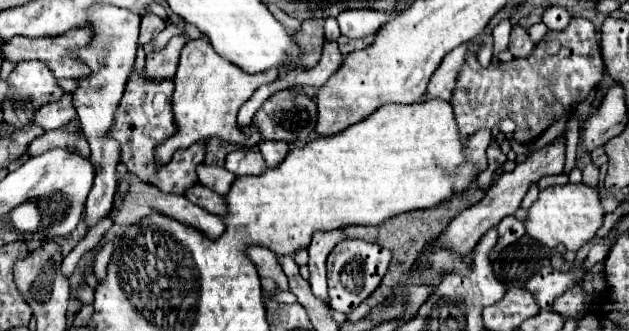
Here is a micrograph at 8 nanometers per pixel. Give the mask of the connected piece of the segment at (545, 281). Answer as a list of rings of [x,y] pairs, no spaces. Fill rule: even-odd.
[[[546,266],[544,270],[540,270],[538,274],[534,274],[528,282],[526,282],[526,290],[536,298],[538,306],[542,306],[544,310],[550,310],[552,302],[572,284],[578,284],[584,278],[586,270],[584,268],[576,268],[574,272],[562,274],[558,270],[554,270],[552,266]]]

